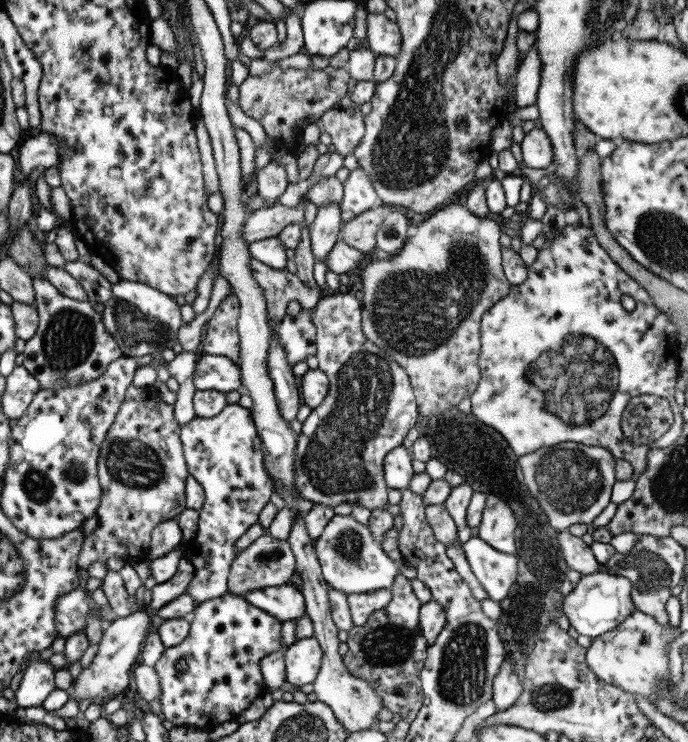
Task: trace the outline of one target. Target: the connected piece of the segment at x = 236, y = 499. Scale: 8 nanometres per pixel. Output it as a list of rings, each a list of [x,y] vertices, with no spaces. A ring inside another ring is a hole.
[[[227,404],[222,409],[217,416],[211,418],[193,418],[191,422],[180,426],[179,432],[187,472],[201,485],[205,498],[203,506],[198,510],[197,528],[187,556],[194,573],[184,592],[193,599],[195,605],[228,592],[226,580],[236,549],[235,541],[258,521],[259,512],[269,503],[271,493],[275,492],[272,480],[263,468],[262,442],[255,431],[250,410],[238,404]]]

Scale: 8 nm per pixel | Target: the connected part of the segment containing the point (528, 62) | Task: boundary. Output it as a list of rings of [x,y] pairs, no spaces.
[[[532,47],[527,51],[516,73],[514,74],[514,93],[518,108],[534,105],[536,92],[540,83],[541,63],[537,54],[537,49]]]

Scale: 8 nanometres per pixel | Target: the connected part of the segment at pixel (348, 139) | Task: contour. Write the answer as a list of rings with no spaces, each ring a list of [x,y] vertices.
[[[347,95],[326,110],[316,125],[323,134],[330,137],[335,152],[343,158],[353,154],[353,148],[357,146],[364,133],[360,105],[355,104]]]

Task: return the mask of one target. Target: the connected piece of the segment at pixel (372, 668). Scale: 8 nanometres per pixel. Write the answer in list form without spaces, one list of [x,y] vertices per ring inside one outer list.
[[[397,573],[388,588],[390,601],[381,612],[371,613],[361,625],[353,625],[347,631],[347,652],[341,657],[347,672],[365,680],[378,694],[382,708],[399,714],[401,720],[410,723],[422,705],[423,693],[420,676],[428,644],[418,630],[420,600],[414,595],[410,580]]]

